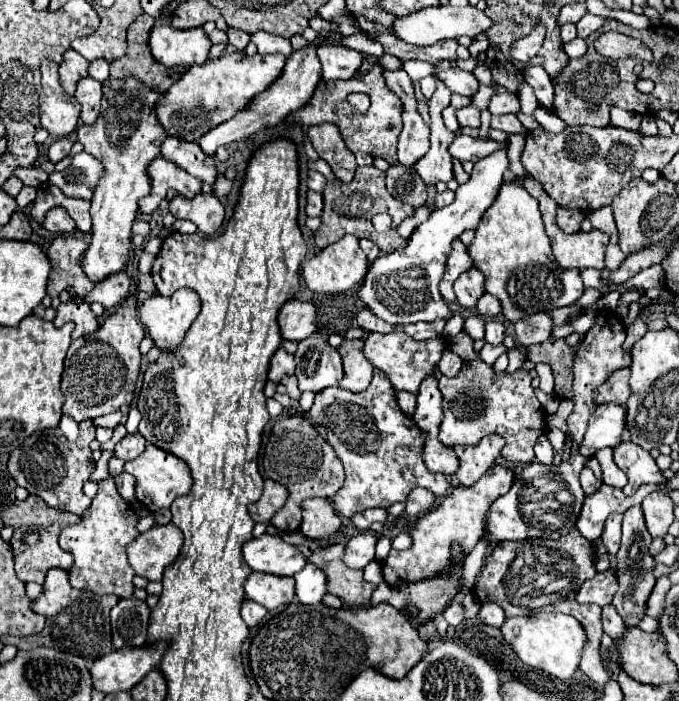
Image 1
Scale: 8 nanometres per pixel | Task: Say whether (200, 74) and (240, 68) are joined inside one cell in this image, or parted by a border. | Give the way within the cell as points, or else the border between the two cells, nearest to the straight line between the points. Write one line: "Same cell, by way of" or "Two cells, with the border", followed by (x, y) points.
Same cell, by way of (220, 68)

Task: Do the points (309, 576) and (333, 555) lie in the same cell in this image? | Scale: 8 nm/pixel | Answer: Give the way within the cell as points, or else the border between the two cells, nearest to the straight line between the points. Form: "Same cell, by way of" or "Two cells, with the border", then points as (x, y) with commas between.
Two cells, with the border (308, 562), (313, 563), (314, 566), (317, 566), (319, 567), (319, 569), (322, 569), (324, 571), (324, 574), (328, 579), (328, 592)

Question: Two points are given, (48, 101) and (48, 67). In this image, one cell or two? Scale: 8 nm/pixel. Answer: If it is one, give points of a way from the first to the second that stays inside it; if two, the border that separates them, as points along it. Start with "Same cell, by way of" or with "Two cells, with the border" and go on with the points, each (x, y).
Same cell, by way of (54, 85)

